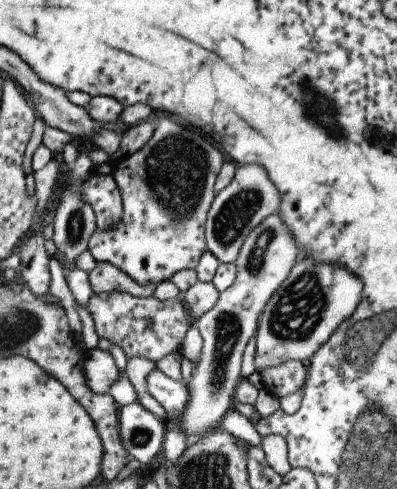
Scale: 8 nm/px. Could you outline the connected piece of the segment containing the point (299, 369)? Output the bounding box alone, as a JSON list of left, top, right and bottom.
[257,362,307,398]

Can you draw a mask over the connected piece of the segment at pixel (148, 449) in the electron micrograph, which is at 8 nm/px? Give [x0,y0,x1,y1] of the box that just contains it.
[119,402,167,470]

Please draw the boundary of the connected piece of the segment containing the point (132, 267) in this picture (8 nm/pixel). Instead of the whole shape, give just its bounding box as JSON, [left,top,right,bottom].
[89,118,223,286]

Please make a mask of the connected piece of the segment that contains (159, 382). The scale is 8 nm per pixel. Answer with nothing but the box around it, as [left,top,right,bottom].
[147,370,189,420]

